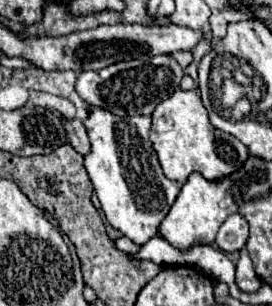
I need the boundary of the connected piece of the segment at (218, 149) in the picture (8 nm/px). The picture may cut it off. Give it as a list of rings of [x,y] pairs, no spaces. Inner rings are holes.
[[[177,88],[165,102],[157,104],[157,110],[151,114],[149,138],[165,176],[179,184],[183,184],[191,172],[201,172],[207,180],[223,178],[239,170],[249,156],[247,148],[237,138],[211,126],[207,110],[195,90]]]

